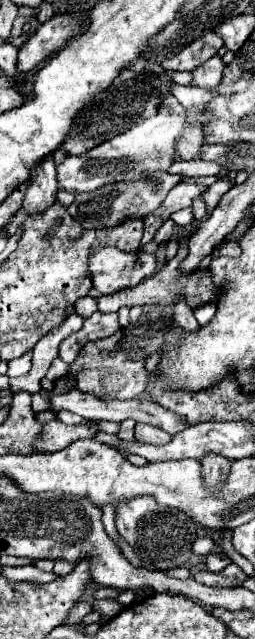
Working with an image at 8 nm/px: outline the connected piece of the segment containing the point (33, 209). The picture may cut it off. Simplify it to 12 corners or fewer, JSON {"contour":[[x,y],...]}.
{"contour":[[52,154],[32,170],[24,196],[28,216],[56,202]]}

